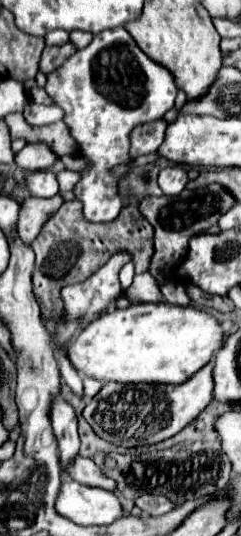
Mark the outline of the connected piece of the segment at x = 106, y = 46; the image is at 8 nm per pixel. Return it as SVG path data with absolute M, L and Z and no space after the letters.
M116 27L96 35L86 49L76 51L62 67L52 71L44 89L54 105L64 111L62 121L78 143L78 153L88 161L86 169L80 171L80 181L74 185L74 195L84 205L84 217L88 221L116 219L124 207L122 199L118 199L118 185L126 173L118 177L112 169L132 161L132 129L162 119L174 107L178 89L170 71L146 57L124 27Z

